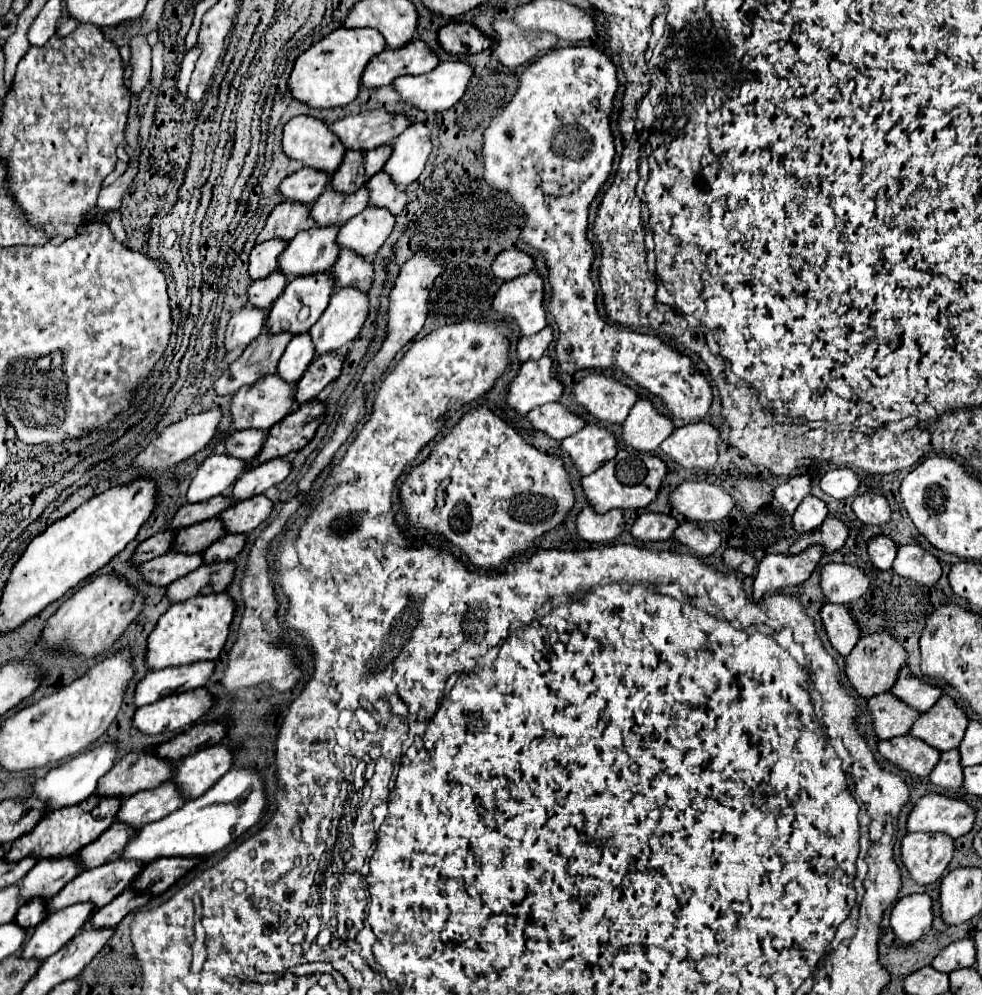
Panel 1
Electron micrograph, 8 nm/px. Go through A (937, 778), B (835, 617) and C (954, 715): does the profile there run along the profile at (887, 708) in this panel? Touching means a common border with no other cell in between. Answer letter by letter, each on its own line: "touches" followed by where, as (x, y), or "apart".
A: apart
B: apart
C: touches (913, 721)

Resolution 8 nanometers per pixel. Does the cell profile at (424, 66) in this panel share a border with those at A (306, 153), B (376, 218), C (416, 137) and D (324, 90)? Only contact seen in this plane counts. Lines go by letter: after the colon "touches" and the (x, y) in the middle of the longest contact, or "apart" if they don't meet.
A: apart
B: apart
C: apart
D: touches (367, 63)

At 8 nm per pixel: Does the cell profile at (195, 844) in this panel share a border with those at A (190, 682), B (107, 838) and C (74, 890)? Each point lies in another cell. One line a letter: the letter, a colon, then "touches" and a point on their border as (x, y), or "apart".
A: apart
B: touches (126, 844)
C: touches (132, 859)

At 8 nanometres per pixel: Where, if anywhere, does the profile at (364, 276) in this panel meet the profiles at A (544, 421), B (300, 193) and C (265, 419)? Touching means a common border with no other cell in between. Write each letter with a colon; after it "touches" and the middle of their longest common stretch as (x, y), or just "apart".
A: apart
B: apart
C: apart

